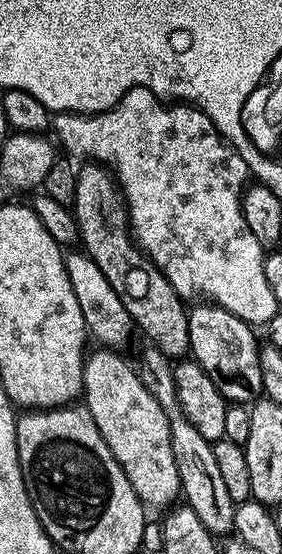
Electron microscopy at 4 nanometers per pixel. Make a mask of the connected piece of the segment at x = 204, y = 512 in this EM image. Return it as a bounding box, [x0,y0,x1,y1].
[137,344,237,535]

